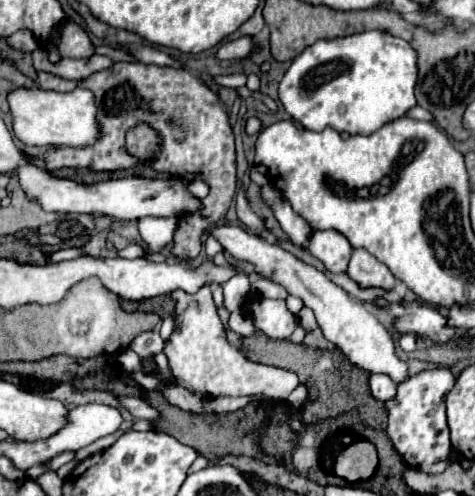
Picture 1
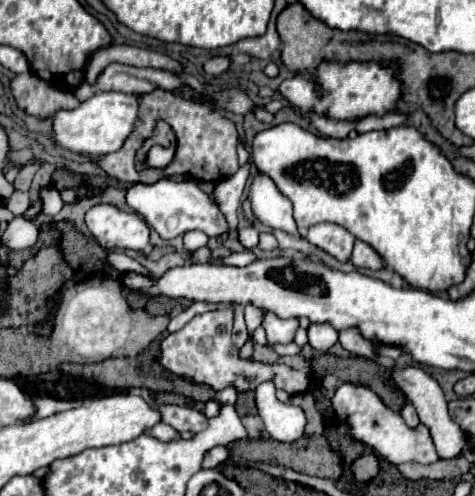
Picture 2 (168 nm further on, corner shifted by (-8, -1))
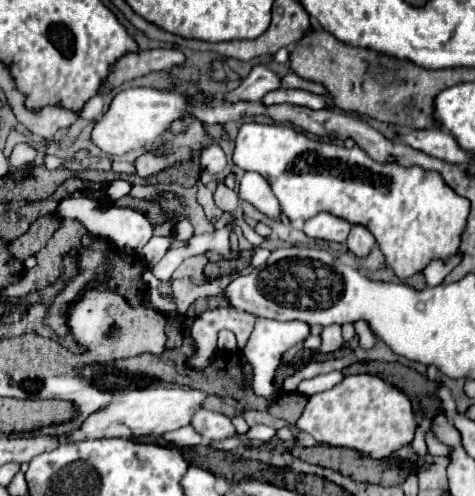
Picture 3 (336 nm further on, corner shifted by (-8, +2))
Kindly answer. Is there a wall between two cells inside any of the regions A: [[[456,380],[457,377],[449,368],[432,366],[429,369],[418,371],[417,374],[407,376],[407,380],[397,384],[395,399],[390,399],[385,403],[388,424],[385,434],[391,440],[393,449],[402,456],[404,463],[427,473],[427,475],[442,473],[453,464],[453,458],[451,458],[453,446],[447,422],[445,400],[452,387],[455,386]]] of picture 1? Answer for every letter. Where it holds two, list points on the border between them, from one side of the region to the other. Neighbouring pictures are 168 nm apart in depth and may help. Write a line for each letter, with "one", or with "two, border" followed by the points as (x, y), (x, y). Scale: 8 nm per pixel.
A: one

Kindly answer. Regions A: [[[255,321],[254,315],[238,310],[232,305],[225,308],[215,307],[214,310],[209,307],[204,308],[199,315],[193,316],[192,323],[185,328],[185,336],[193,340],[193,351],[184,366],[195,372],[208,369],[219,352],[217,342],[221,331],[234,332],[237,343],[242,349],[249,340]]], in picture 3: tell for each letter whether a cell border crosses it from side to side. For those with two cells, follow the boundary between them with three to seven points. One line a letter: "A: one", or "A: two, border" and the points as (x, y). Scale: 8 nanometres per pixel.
A: one

